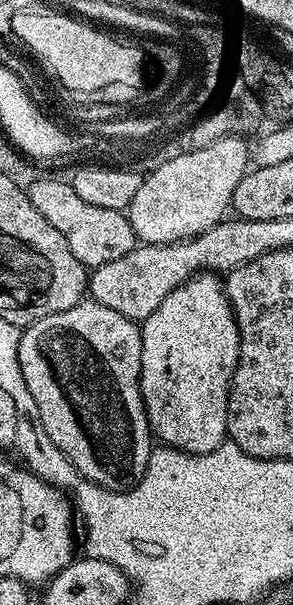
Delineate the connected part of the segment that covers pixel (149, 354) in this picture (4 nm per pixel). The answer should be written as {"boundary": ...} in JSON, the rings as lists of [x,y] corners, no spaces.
{"boundary":[[[200,272],[186,283],[176,286],[156,310],[140,324],[142,330],[142,357],[140,358],[140,386],[151,433],[163,445],[179,452],[199,456],[227,443],[226,419],[228,394],[234,368],[238,365],[238,323],[223,281],[215,273]]]}

